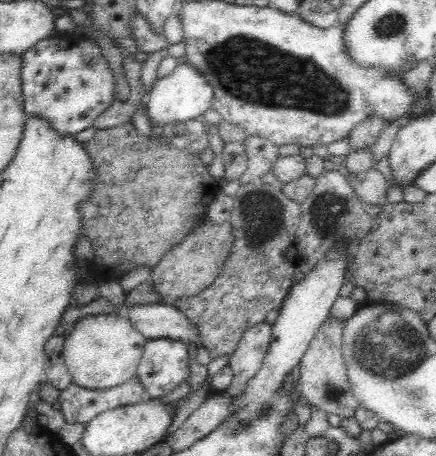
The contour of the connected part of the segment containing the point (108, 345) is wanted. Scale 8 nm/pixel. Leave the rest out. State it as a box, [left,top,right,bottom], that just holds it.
[62,314,146,389]

